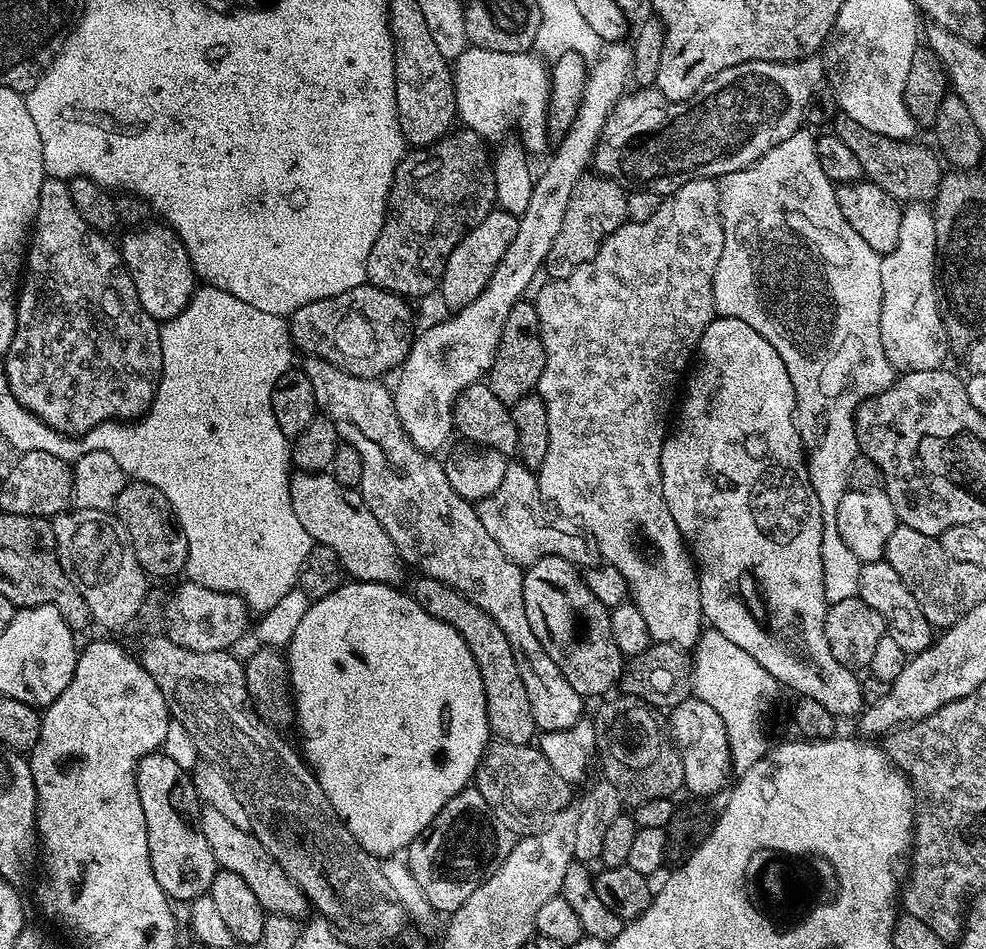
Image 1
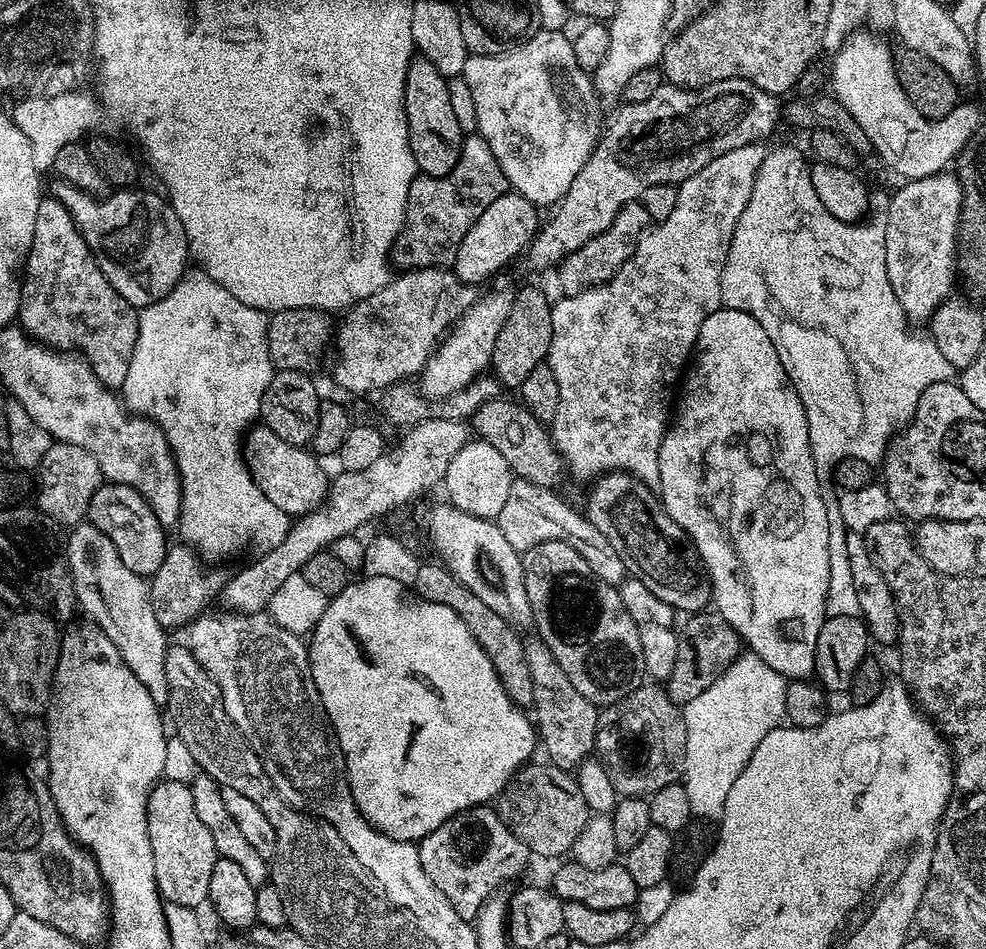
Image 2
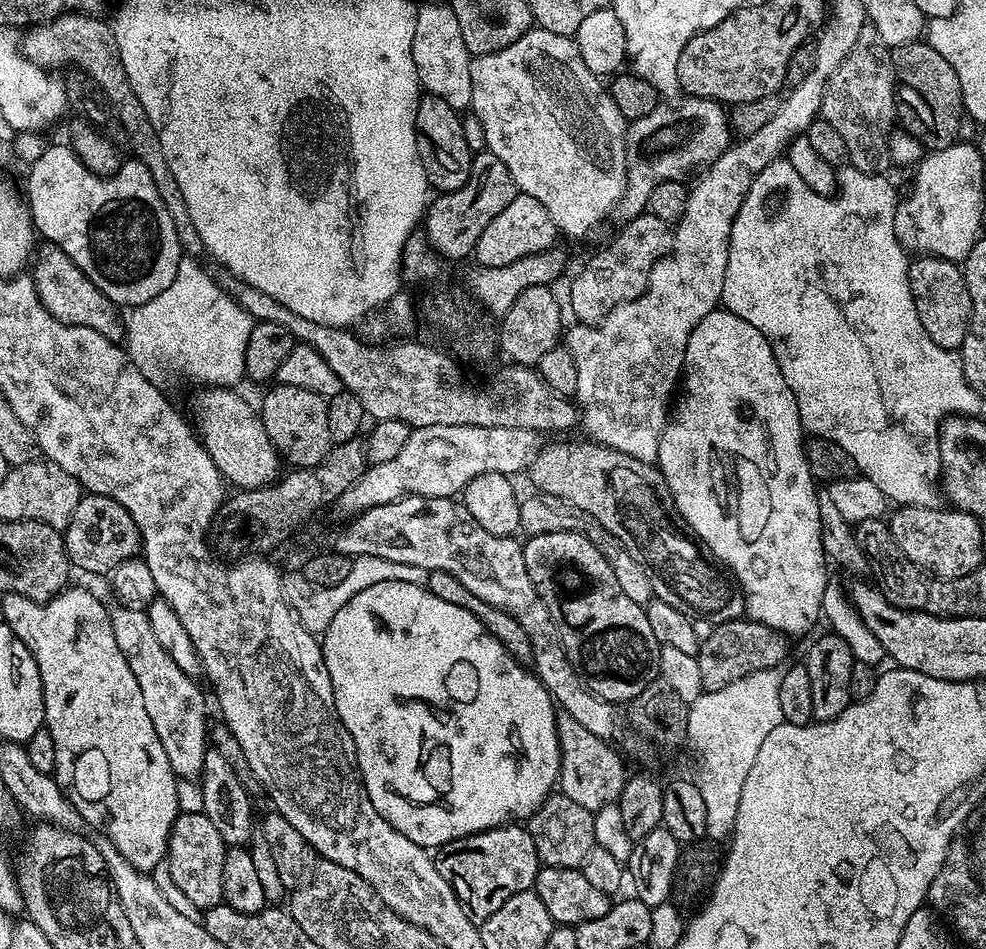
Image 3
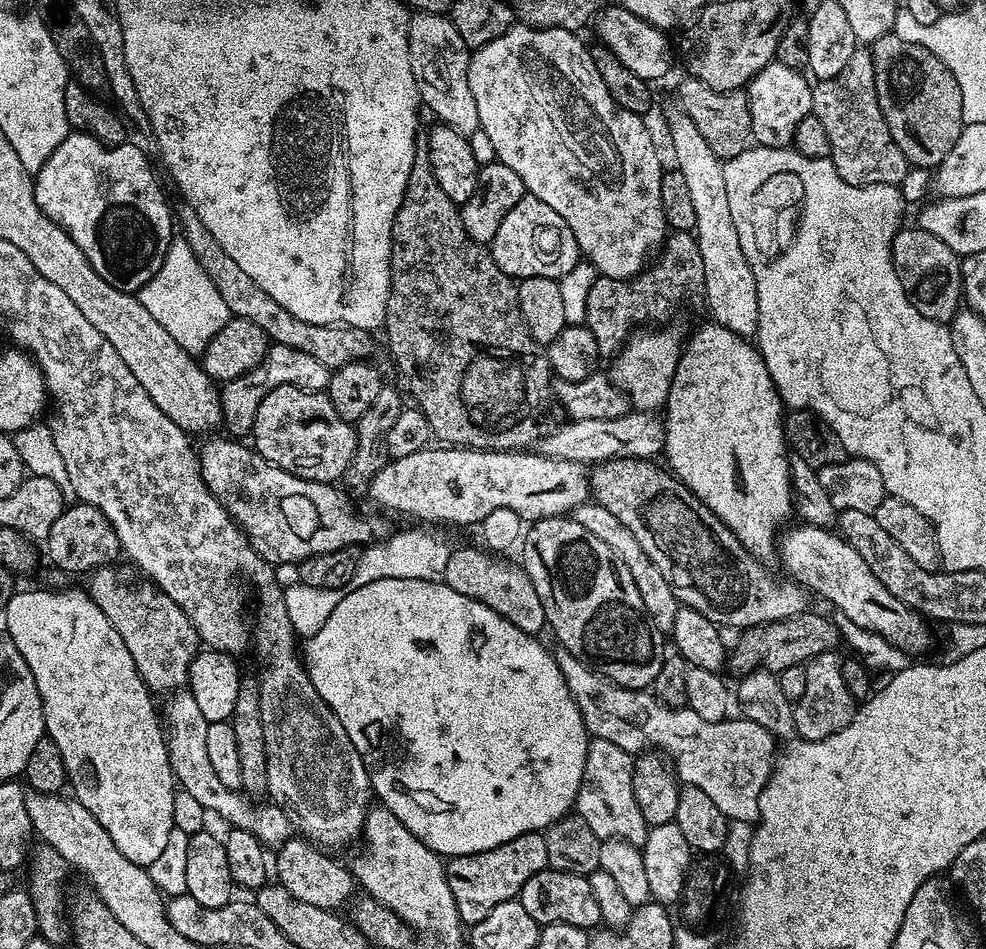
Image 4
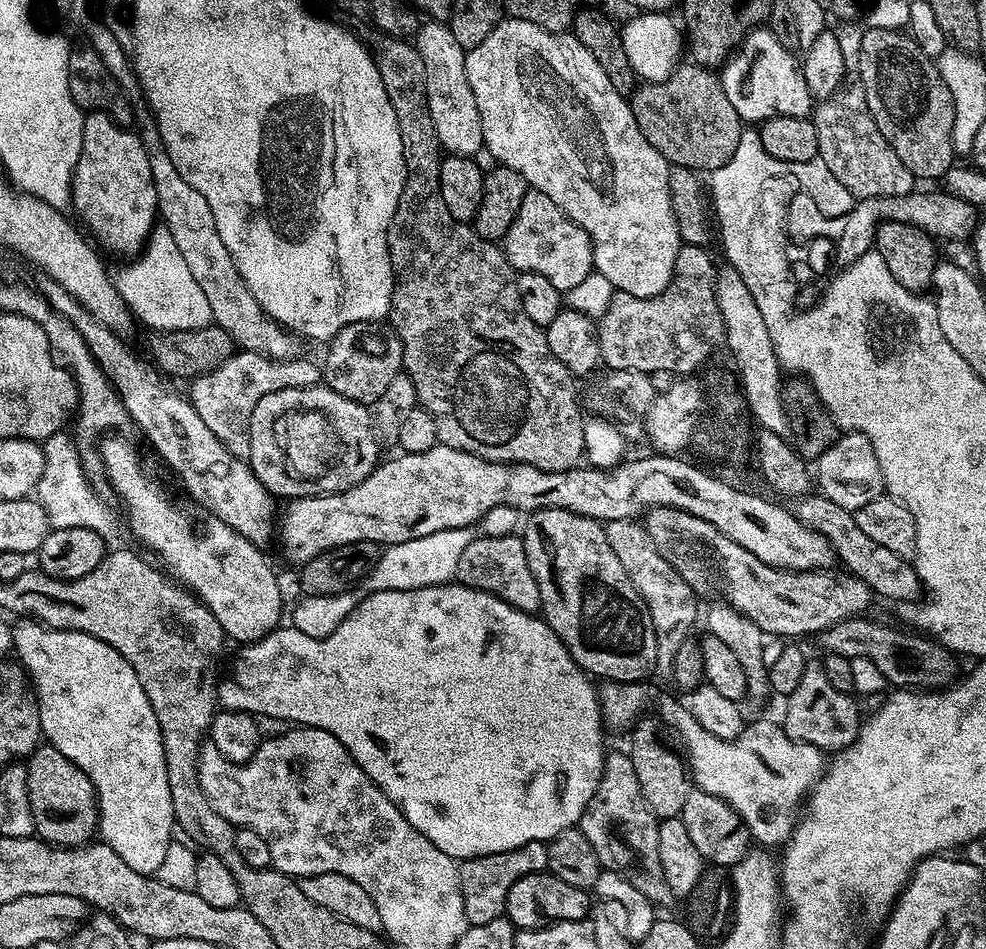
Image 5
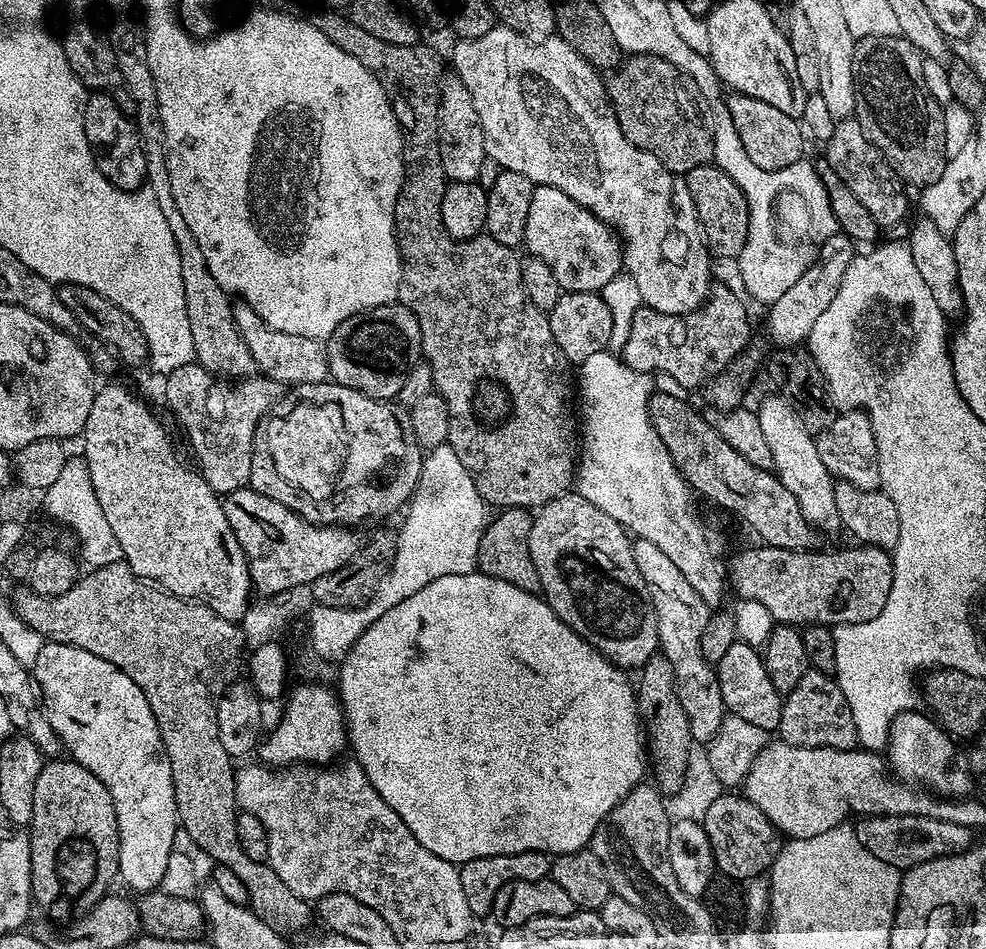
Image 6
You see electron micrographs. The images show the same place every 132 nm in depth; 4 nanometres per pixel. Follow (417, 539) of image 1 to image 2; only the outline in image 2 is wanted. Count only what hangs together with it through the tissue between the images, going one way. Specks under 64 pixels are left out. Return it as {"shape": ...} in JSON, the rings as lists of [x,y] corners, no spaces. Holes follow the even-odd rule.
{"shape":[[[539,638],[529,639],[525,643],[526,662],[530,665],[530,678],[534,681],[534,698],[531,707],[534,711],[534,723],[542,748],[548,751],[547,759],[557,768],[575,770],[593,755],[596,746],[596,731],[600,717],[597,705],[591,704],[578,690],[570,678],[562,671],[562,666],[550,654],[550,650]]]}

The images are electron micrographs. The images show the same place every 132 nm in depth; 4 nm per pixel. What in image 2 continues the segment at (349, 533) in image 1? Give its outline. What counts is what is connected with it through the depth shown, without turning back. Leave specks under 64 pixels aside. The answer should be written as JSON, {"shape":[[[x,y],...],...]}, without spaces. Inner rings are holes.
{"shape":[[[257,423],[246,436],[246,459],[256,485],[289,518],[299,518],[319,508],[328,498],[330,476],[324,473],[321,461],[315,452],[307,447],[286,442],[278,438],[274,430],[263,423]]]}

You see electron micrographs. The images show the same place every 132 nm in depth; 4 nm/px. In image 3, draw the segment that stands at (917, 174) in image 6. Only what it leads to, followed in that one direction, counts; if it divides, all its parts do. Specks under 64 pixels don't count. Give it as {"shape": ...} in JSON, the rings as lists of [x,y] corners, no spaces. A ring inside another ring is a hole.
{"shape":[[[927,42],[904,44],[892,52],[892,68],[896,72],[896,107],[898,120],[904,123],[903,131],[919,140],[925,149],[935,150],[957,143],[960,119],[965,119],[962,88],[950,62],[938,54]]]}

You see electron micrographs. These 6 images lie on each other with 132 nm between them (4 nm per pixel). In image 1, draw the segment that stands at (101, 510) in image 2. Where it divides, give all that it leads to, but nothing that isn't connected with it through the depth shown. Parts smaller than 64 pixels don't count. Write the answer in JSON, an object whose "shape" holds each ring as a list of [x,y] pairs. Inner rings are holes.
{"shape":[[[141,480],[125,483],[122,494],[118,494],[114,515],[126,526],[126,534],[134,546],[134,554],[149,577],[176,576],[188,566],[188,547],[184,532],[172,515],[170,502],[158,490]]]}

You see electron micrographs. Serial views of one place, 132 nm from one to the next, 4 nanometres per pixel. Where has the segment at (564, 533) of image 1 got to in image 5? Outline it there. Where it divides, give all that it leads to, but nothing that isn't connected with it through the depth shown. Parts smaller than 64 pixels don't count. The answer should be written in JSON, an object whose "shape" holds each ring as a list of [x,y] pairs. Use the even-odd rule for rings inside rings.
{"shape":[[[635,519],[609,520],[604,524],[604,533],[606,542],[610,542],[610,550],[614,550],[618,562],[622,562],[622,570],[626,570],[630,582],[634,582],[634,590],[638,590],[650,610],[656,639],[656,668],[664,674],[671,673],[674,656],[693,635],[698,603],[696,591],[684,581],[678,570],[674,570],[674,566],[670,566],[670,562],[666,562],[666,558],[662,558],[662,554],[658,554],[658,546],[654,546],[643,523]]]}

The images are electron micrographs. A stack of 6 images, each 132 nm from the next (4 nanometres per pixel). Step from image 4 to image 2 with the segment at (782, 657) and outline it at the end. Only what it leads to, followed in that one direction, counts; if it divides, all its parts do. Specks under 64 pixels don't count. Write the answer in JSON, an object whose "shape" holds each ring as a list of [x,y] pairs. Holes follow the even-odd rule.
{"shape":[[[705,610],[687,617],[684,629],[679,629],[678,662],[674,662],[672,676],[666,681],[666,691],[675,704],[681,706],[694,702],[702,690],[710,686],[742,654],[740,635],[715,610]]]}

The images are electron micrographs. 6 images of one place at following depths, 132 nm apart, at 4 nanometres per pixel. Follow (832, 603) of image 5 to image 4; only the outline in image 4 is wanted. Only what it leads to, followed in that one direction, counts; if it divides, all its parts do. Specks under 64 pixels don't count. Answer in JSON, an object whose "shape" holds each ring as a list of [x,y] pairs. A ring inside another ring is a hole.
{"shape":[[[632,456],[597,463],[590,472],[590,496],[638,538],[638,546],[662,570],[662,578],[670,582],[683,607],[698,610],[710,622],[735,630],[789,620],[809,607],[809,593],[801,585],[775,580],[733,535],[727,537],[731,560],[719,534],[712,529],[721,527],[719,518],[671,471],[661,468],[651,459],[636,460]]]}

